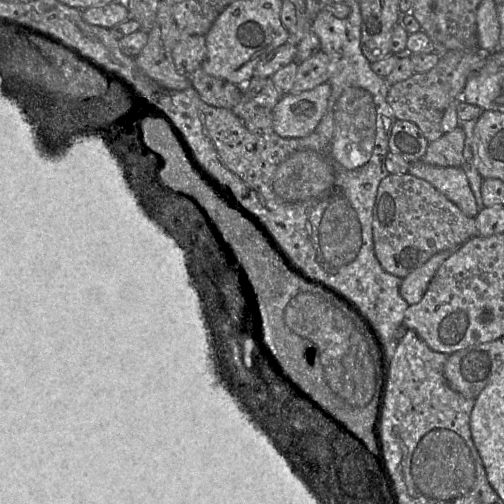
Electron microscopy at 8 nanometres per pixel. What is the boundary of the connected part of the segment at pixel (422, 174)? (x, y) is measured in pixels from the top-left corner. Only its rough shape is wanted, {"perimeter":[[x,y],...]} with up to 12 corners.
{"perimeter":[[417,160],[408,174],[430,183],[466,216],[479,209],[462,167]]}

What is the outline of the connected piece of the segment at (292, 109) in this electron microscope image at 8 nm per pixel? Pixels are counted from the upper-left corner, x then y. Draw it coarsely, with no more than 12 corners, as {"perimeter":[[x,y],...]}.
{"perimeter":[[328,82],[285,93],[272,110],[283,138],[316,129],[328,108]]}

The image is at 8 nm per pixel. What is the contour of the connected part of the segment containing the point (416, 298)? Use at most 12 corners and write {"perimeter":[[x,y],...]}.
{"perimeter":[[436,253],[402,278],[399,293],[408,305],[420,302],[438,268],[453,254]]}

